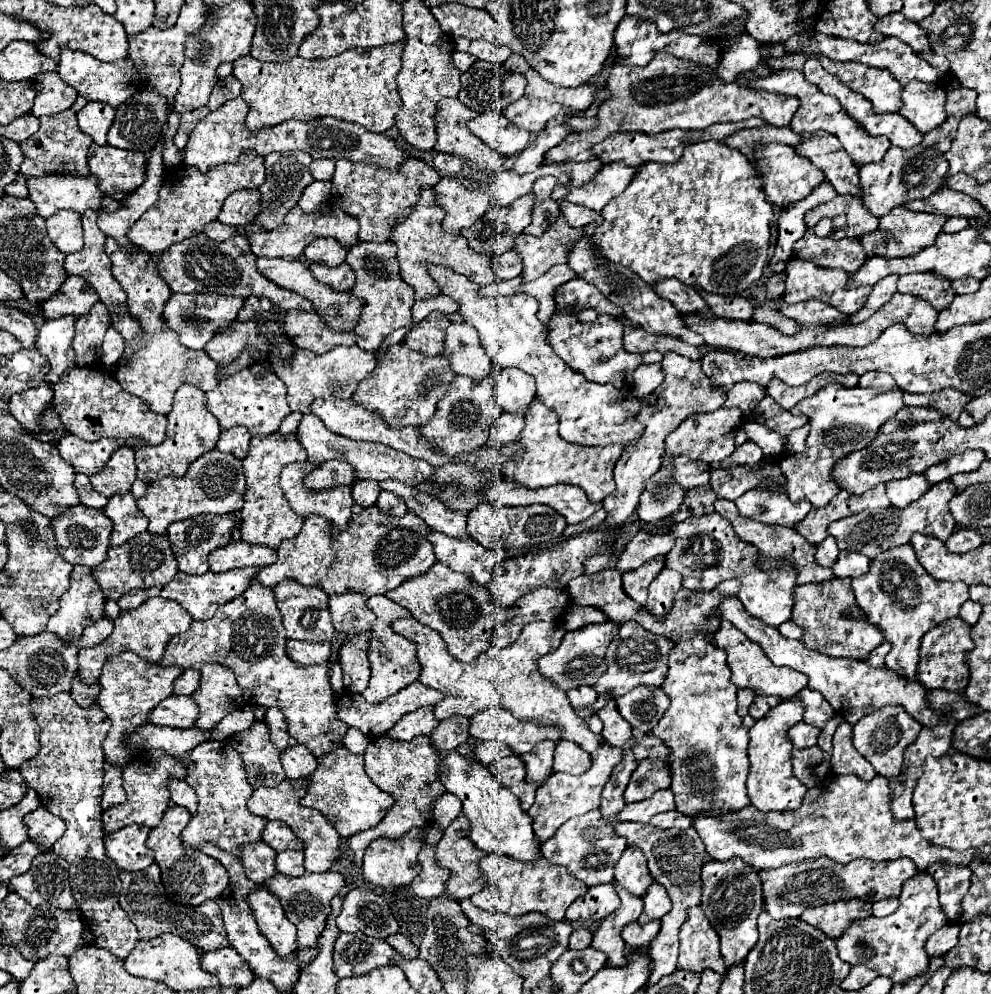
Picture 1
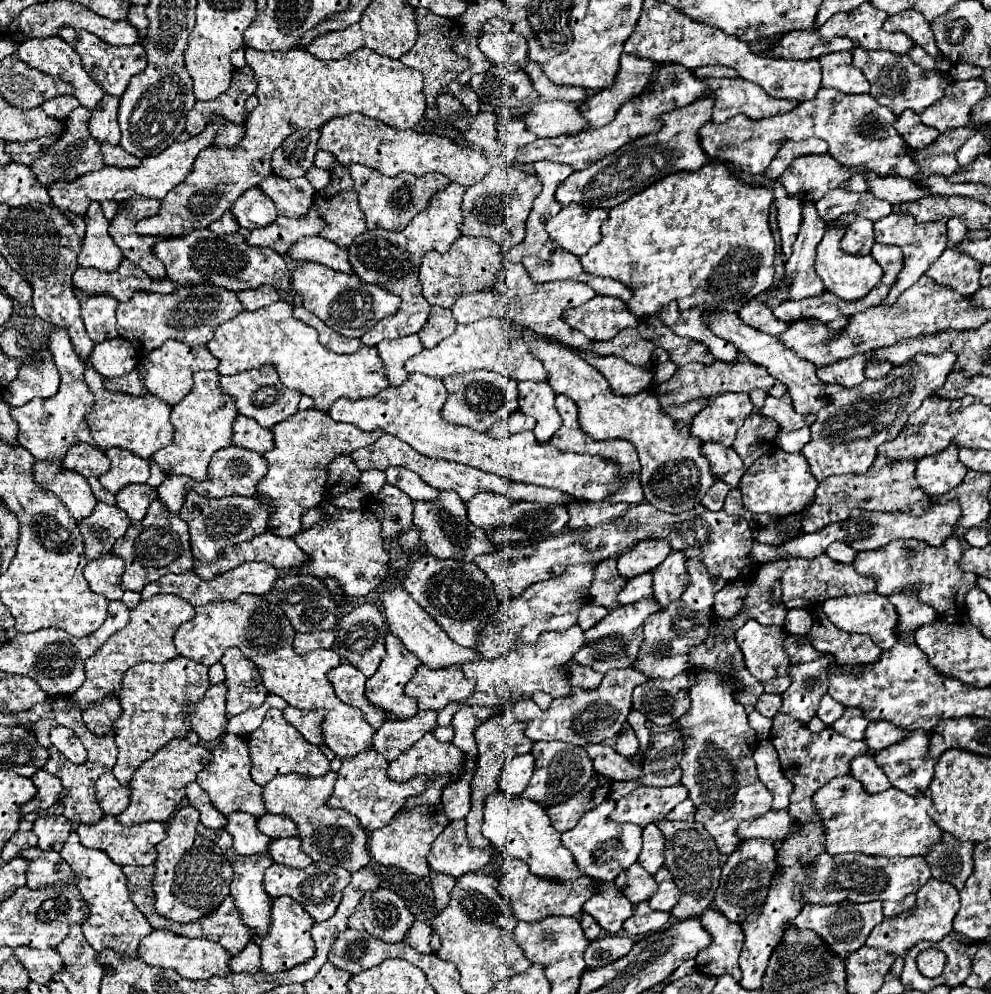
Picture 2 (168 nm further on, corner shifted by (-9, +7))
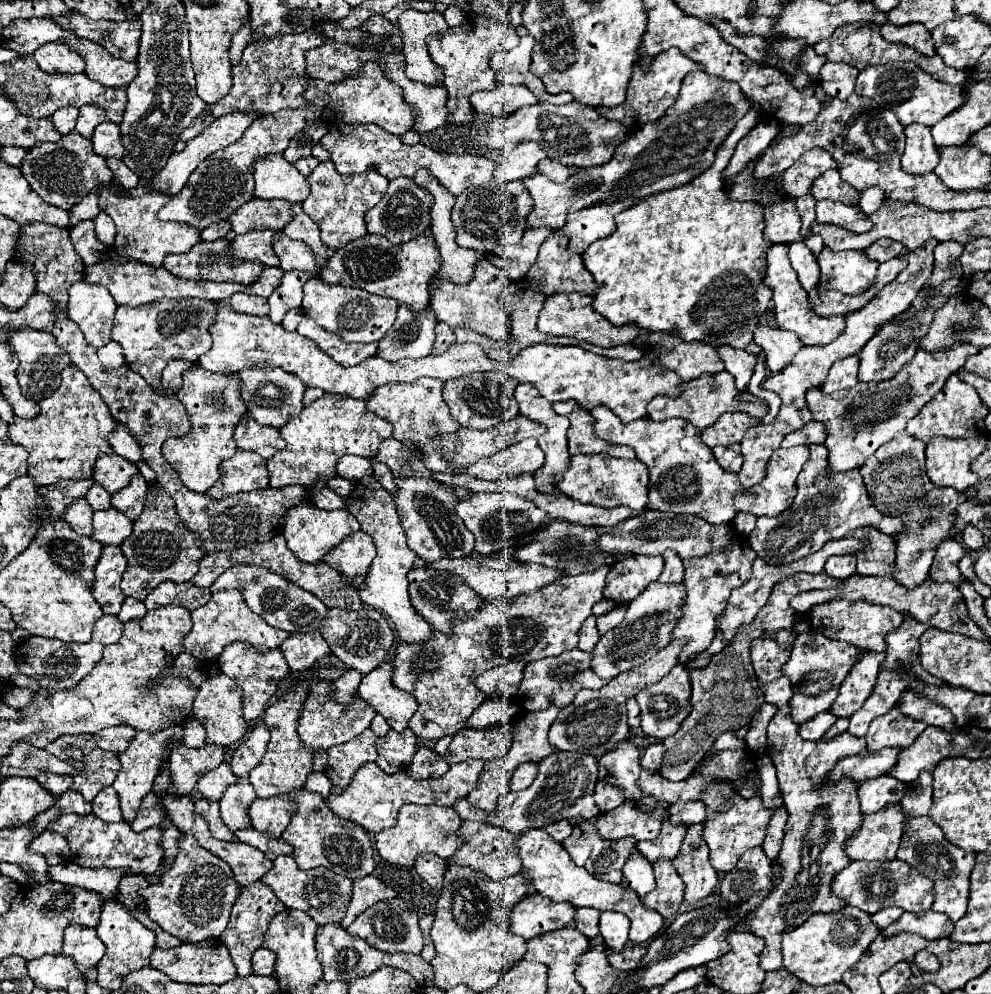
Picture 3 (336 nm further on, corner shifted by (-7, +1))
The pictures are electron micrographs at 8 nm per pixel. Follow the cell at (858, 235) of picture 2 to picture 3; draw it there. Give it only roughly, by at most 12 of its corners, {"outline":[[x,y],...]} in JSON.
{"outline":[[878,239],[862,253],[874,261],[898,257],[902,243]]}

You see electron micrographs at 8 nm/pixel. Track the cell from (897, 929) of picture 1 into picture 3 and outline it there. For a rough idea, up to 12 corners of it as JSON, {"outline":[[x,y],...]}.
{"outline":[[930,909],[922,915],[904,913],[882,935],[902,931],[924,939],[950,937],[954,921]]}

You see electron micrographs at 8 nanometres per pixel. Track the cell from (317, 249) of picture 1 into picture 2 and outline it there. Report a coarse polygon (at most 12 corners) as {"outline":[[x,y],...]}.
{"outline":[[348,167],[316,191],[320,237],[348,247],[366,231]]}

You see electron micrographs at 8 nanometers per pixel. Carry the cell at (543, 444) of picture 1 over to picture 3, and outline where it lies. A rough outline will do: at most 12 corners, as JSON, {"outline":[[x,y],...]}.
{"outline":[[574,401],[552,405],[570,419],[570,455],[608,453],[634,459],[624,445],[606,445],[594,435],[592,419]]}

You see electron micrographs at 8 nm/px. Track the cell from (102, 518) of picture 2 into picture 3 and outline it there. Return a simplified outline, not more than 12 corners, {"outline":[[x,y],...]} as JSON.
{"outline":[[114,509],[94,511],[94,541],[120,545],[132,521]]}

